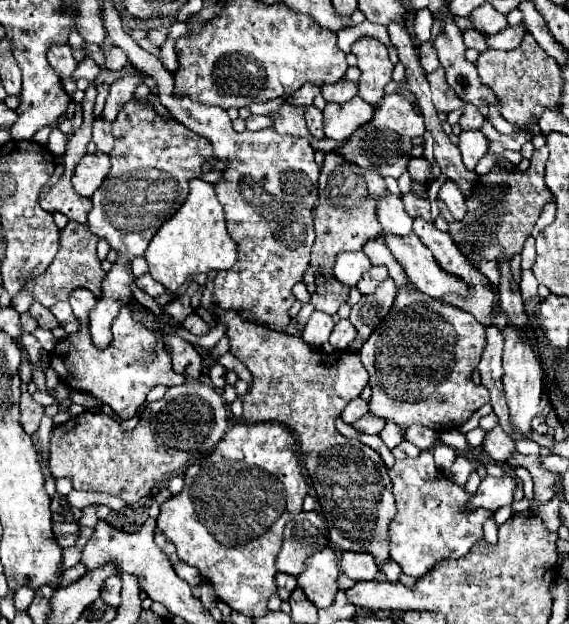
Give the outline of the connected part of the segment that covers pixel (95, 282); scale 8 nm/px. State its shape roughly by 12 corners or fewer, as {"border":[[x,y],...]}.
{"border":[[69,221],[43,275],[23,291],[53,307],[73,289],[101,295],[99,237]]}

